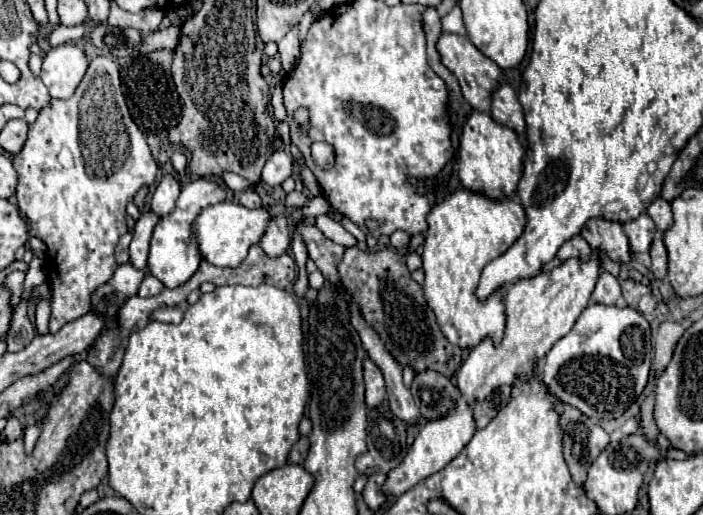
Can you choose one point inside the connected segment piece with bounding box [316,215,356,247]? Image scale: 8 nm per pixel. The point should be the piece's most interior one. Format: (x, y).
(332, 229)

